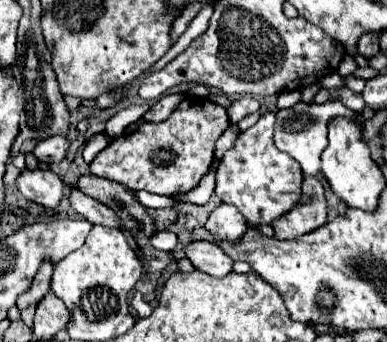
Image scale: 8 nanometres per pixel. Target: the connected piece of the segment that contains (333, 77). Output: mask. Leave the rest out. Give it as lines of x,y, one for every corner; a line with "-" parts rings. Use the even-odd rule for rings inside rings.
329,73
329,75
325,75
325,77
321,79
321,85
323,85
323,89
333,91
333,89
345,87
345,81
343,81
343,77
337,75
337,73

